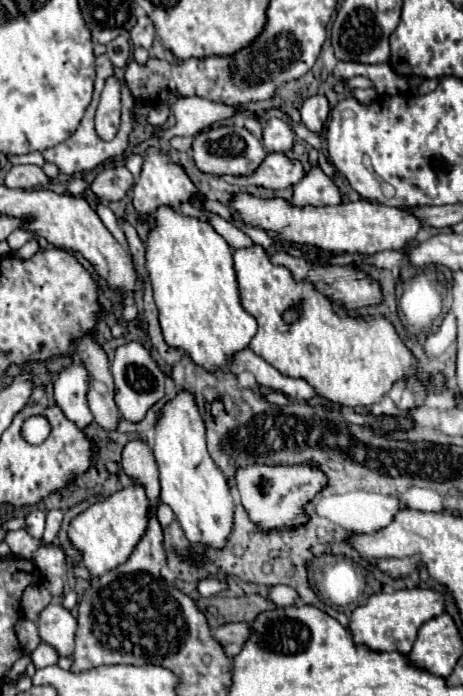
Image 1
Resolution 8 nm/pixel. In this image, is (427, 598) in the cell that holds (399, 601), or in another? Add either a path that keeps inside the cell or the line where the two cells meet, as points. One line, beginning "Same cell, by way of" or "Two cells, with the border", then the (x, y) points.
Same cell, by way of (413, 599)

